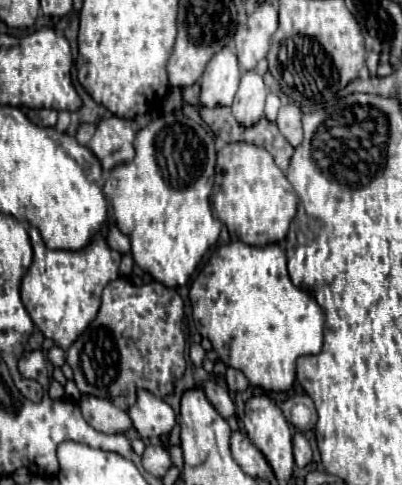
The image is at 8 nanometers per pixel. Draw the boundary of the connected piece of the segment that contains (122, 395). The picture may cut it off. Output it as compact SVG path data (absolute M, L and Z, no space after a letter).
M117 278L103 290L103 302L99 308L97 318L89 324L89 328L73 342L73 346L67 350L67 362L73 368L73 380L77 388L83 394L93 394L99 398L119 400L121 408L127 410L135 402L135 374L131 370L131 358L135 352L147 352L147 362L157 360L157 378L169 376L169 380L175 380L175 376L183 376L185 372L185 335L181 330L183 324L183 300L173 290L159 282L133 286L125 278Z

